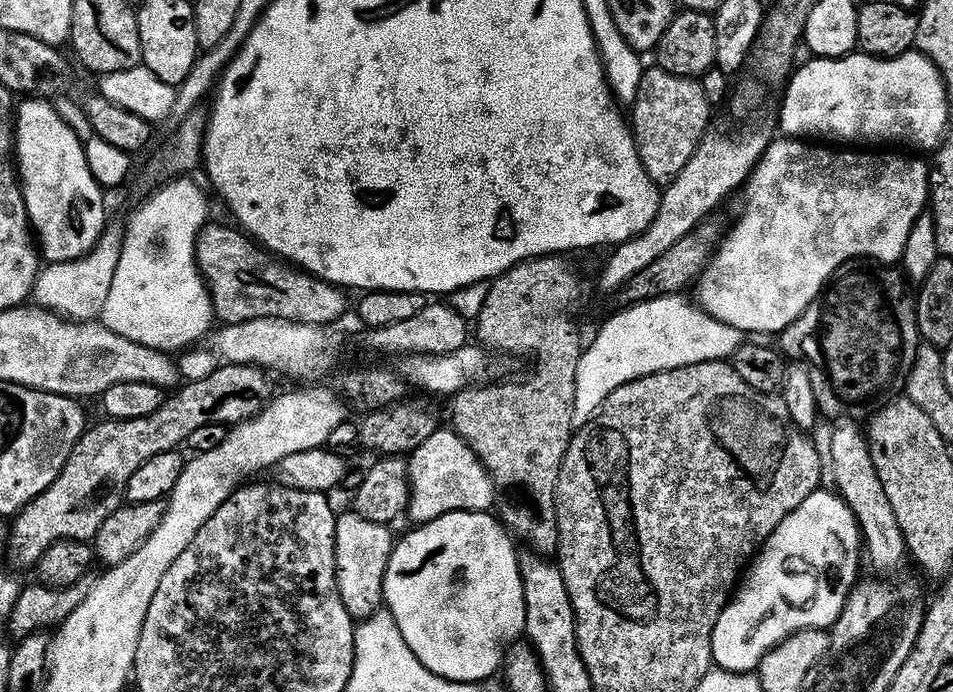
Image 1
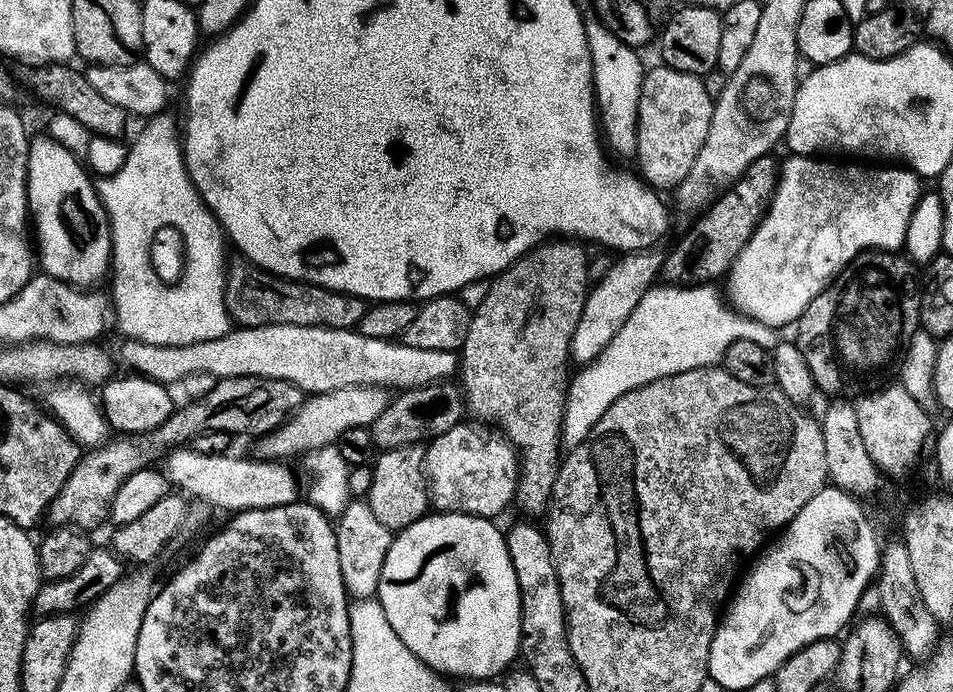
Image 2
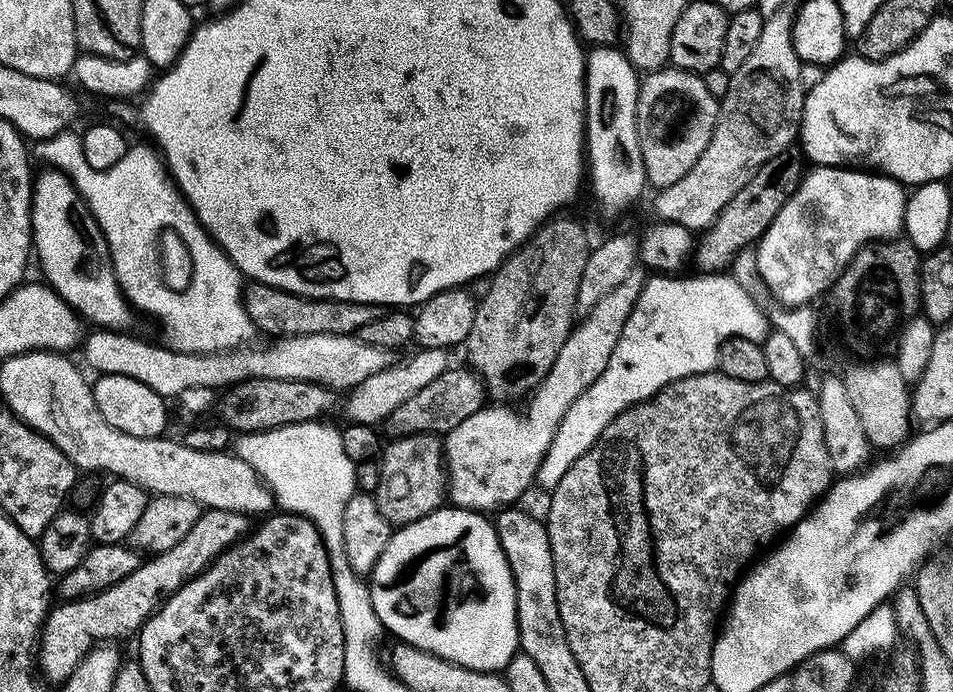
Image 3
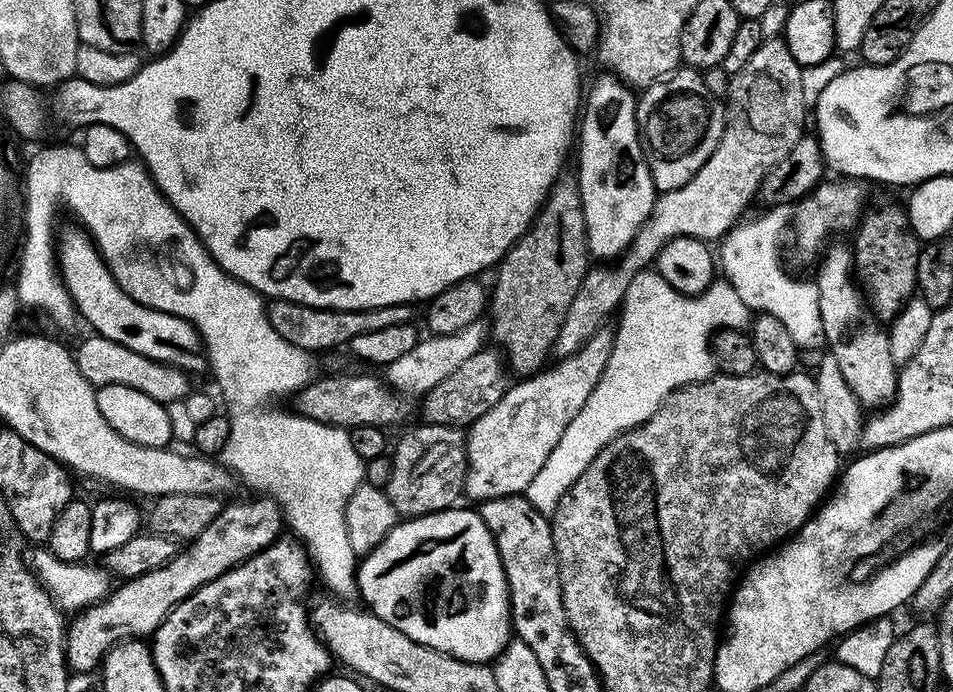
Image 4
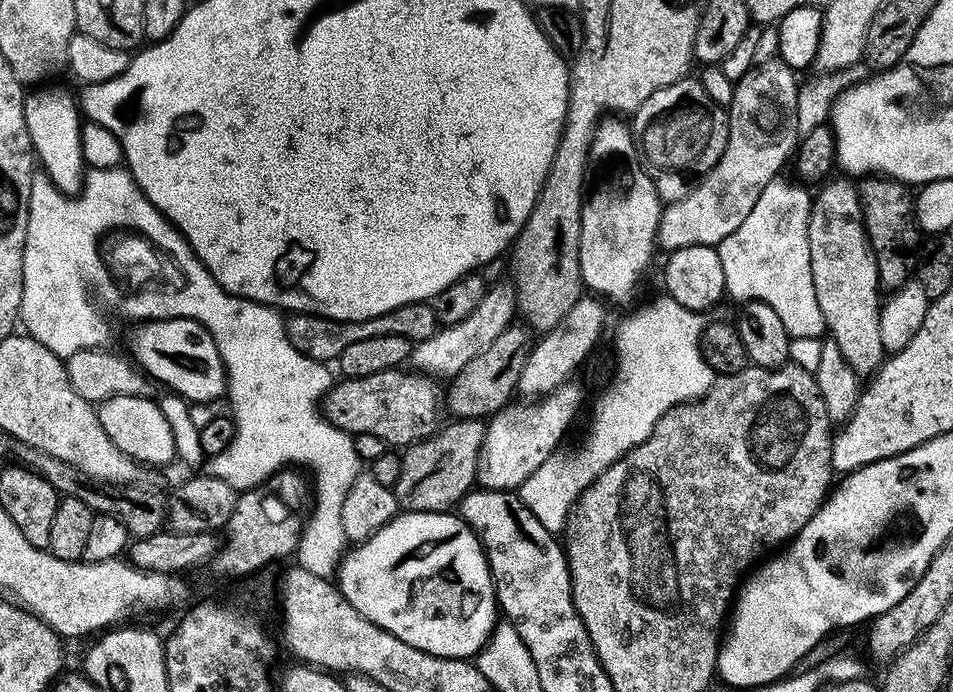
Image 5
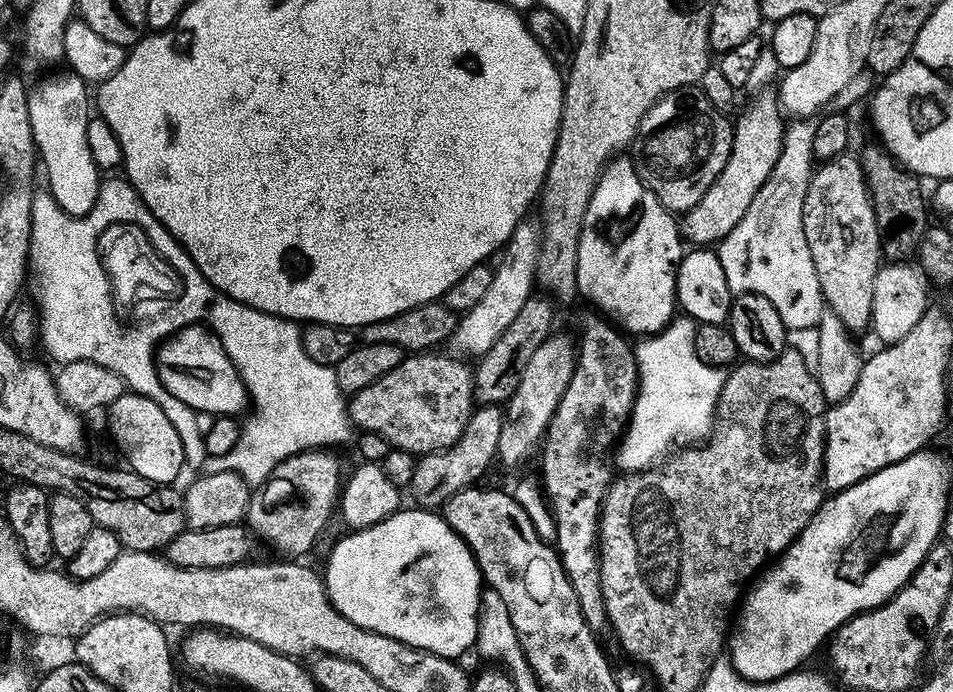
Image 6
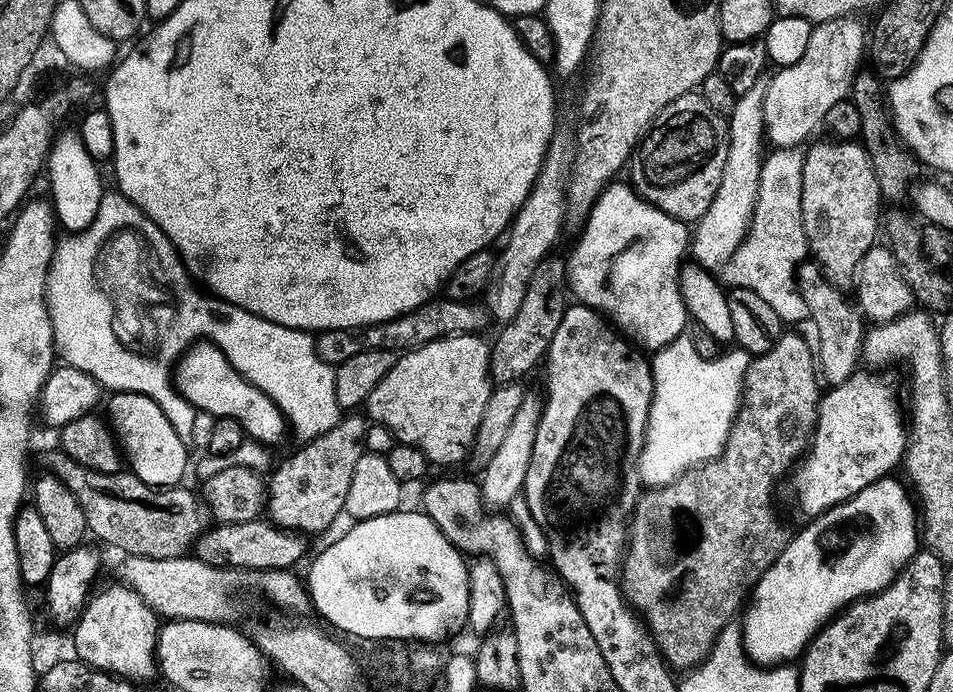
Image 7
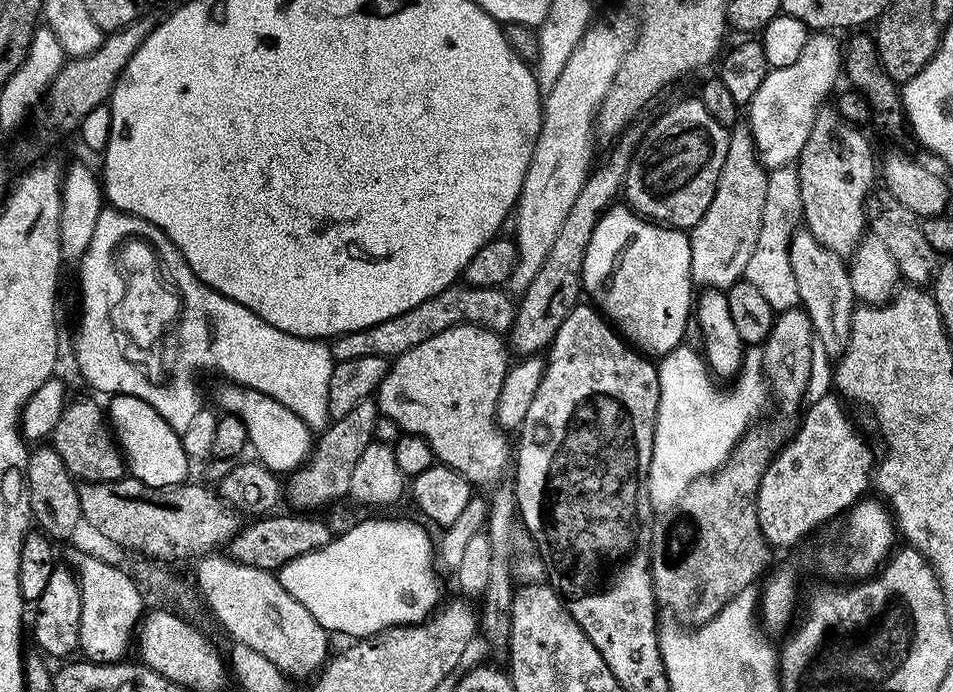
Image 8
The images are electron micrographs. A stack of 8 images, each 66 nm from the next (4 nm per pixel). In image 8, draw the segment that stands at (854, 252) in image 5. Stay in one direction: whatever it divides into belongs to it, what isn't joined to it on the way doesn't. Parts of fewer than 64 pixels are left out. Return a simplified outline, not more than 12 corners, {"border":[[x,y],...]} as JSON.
{"border":[[819,109],[795,165],[802,224],[851,257],[878,160],[857,125]]}

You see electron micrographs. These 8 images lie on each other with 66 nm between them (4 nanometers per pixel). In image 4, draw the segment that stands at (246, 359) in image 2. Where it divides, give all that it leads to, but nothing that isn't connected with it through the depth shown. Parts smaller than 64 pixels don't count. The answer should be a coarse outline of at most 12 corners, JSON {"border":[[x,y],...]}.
{"border":[[88,334],[74,355],[96,388],[130,386],[167,406],[189,377],[110,338]]}

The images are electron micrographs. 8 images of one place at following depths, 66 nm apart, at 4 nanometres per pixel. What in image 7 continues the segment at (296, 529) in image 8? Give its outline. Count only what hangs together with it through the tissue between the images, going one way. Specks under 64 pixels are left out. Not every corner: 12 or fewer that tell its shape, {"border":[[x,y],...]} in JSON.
{"border":[[267,518],[215,523],[194,545],[210,566],[295,569],[309,537]]}

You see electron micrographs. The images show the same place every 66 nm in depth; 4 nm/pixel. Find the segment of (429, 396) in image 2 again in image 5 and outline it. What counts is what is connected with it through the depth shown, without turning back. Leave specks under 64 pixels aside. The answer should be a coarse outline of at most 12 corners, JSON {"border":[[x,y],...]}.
{"border":[[513,323],[446,388],[456,420],[513,403],[530,351]]}

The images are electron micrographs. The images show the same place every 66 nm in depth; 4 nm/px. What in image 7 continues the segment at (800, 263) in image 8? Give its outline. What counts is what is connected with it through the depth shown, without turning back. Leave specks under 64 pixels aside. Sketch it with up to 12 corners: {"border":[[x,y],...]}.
{"border":[[803,285],[825,385],[852,377],[865,321],[843,287]]}

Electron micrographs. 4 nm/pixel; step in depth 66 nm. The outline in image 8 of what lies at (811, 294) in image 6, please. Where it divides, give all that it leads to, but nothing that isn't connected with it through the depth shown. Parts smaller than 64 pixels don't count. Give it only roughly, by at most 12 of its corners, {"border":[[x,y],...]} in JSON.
{"border":[[795,167],[768,172],[743,279],[773,311],[799,305],[789,243],[801,210]]}

